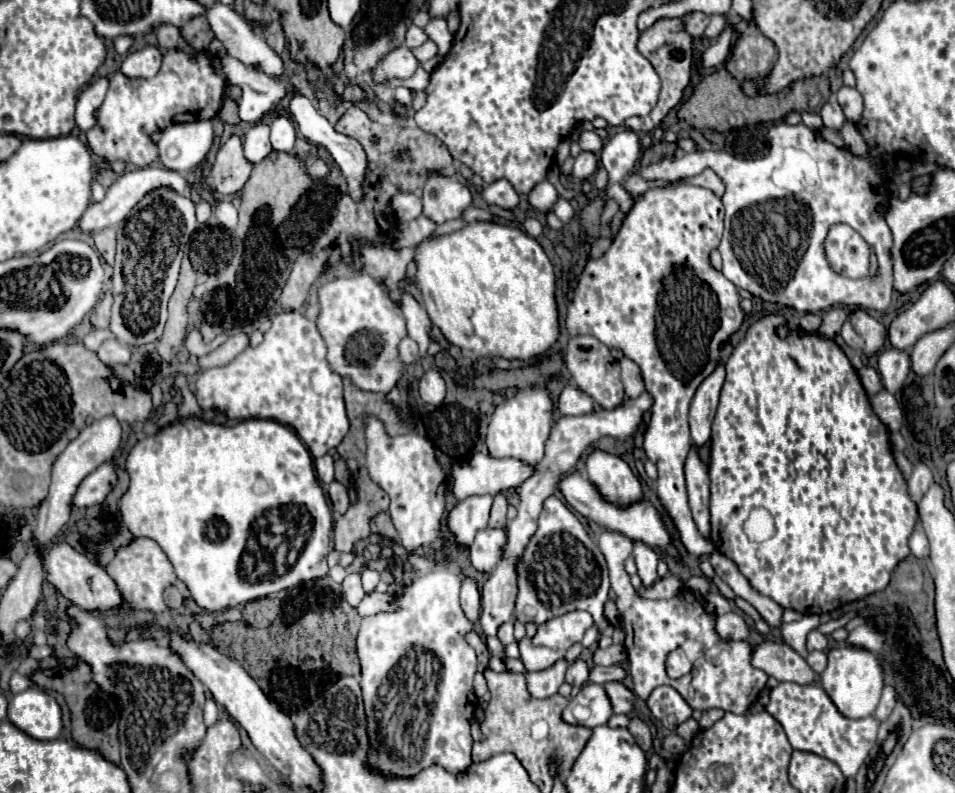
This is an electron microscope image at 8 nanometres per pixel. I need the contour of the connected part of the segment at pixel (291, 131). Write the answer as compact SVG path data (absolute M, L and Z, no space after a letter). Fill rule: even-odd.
M278 116L270 124L270 142L276 152L292 152L296 138L296 126L290 116Z

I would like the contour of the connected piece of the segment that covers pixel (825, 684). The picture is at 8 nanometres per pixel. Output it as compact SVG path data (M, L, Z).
M840 646L828 652L828 668L820 676L820 684L824 692L828 692L828 698L836 704L838 712L848 718L866 718L870 716L880 700L884 678L878 658L868 652L854 646Z

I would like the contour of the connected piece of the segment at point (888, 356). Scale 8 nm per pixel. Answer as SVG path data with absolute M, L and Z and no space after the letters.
M898 348L884 350L878 356L878 372L880 372L882 384L888 392L894 394L902 388L902 384L908 376L908 360L910 360L910 354L904 350L898 350Z

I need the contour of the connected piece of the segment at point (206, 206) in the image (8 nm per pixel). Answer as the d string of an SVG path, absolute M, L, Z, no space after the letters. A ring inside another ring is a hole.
M201 199L196 205L196 218L199 223L206 224L212 216L211 206L207 200Z

